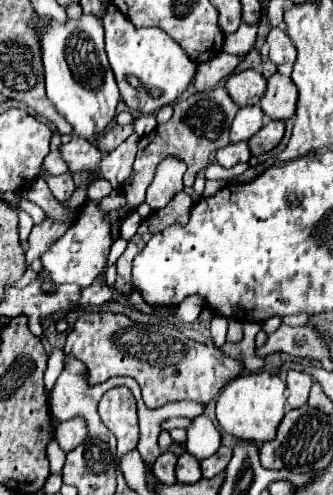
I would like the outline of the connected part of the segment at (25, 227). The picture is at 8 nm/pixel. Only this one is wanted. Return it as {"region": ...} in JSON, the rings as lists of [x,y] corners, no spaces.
{"region":[[[19,211],[19,239],[21,239],[21,243],[23,243],[23,245],[27,243],[27,237],[29,237],[31,229],[33,229],[31,215],[29,215],[29,213],[25,213],[25,211]]]}

